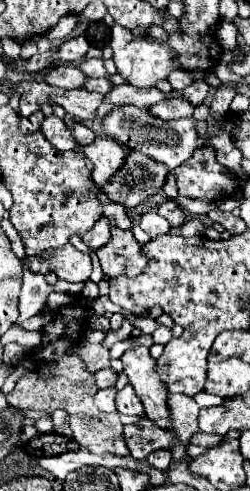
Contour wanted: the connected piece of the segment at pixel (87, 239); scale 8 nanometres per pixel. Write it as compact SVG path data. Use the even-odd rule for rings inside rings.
M101 217L93 229L89 229L85 235L83 235L83 243L91 249L99 249L103 247L105 243L109 243L109 237L111 237L111 227L117 227L117 223L109 217Z

